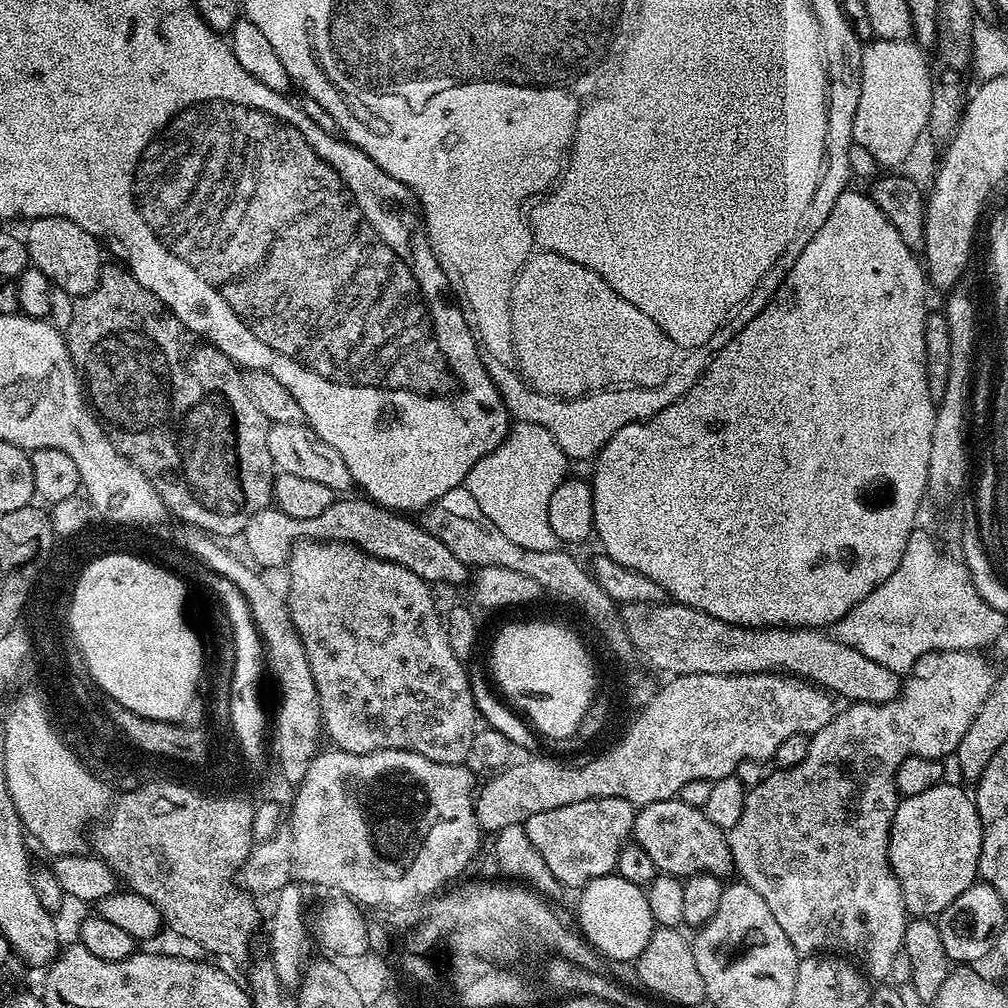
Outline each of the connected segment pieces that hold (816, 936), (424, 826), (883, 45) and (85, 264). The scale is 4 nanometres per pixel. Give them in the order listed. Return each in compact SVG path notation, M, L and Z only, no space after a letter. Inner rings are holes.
M942 650L922 654L918 662L912 667L910 675L903 681L900 693L890 702L881 704L857 704L849 703L833 715L832 720L822 726L822 730L812 733L810 737L810 750L806 750L806 758L798 762L793 768L781 768L772 770L761 784L756 784L747 789L744 798L744 809L738 818L738 822L727 833L728 845L732 851L732 862L735 871L740 872L739 879L749 884L762 898L766 898L766 906L774 913L778 926L782 927L790 942L795 946L797 953L801 955L813 955L823 952L835 952L846 955L857 962L857 965L865 972L865 975L880 982L889 979L893 959L900 949L903 949L905 926L910 913L904 906L902 898L902 886L898 886L898 878L890 866L888 847L890 846L890 830L894 822L898 793L896 790L896 771L902 762L911 756L918 758L930 758L931 760L943 761L944 756L951 757L956 751L958 742L962 742L962 734L970 730L970 722L982 710L982 702L990 694L990 690L996 684L996 676L988 665L988 660L976 650Z
M337 748L317 753L304 776L302 783L297 785L290 816L286 823L278 827L269 839L257 841L247 858L240 865L238 873L239 885L251 895L274 894L288 882L298 882L303 885L318 884L326 888L338 890L347 899L367 907L376 906L381 910L404 910L415 900L421 902L435 897L445 886L451 885L468 868L468 863L476 856L480 848L482 829L476 821L476 801L474 793L478 788L478 780L472 777L472 772L464 764L447 764L446 762L430 762L430 758L422 758L422 754L414 754L406 750L372 751L370 754L350 754Z
M873 39L862 49L860 98L853 116L852 139L853 143L869 150L881 167L902 163L913 152L920 136L927 131L933 92L931 67L923 52L911 39Z
M47 216L37 220L27 221L25 232L22 232L22 241L28 251L31 267L42 270L46 278L50 278L53 289L65 292L69 298L85 296L98 286L102 259L102 245L95 236L92 236L78 222L70 222L70 218Z

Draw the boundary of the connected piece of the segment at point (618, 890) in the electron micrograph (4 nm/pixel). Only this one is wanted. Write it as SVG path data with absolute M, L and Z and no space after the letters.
M618 874L594 878L589 884L579 889L580 905L576 908L576 916L580 919L580 928L584 936L604 956L612 960L628 960L635 962L646 950L646 942L650 942L658 925L650 914L648 893L634 882L626 882Z

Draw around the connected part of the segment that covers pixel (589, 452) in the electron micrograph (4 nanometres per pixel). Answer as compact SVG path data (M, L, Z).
M676 374L668 380L665 388L656 391L618 392L615 395L607 395L604 392L598 396L592 395L591 398L584 396L577 404L561 404L557 403L557 400L547 399L545 395L534 394L524 388L516 377L512 377L510 382L506 382L504 376L498 376L498 380L502 382L499 386L506 386L502 388L500 397L508 407L509 417L521 424L533 424L542 426L542 430L550 430L569 461L576 462L591 461L606 446L606 442L610 442L610 438L614 438L618 430L622 430L622 426L630 426L639 420L649 420L651 416L685 396L694 386L694 382L698 382L699 377L694 374Z

